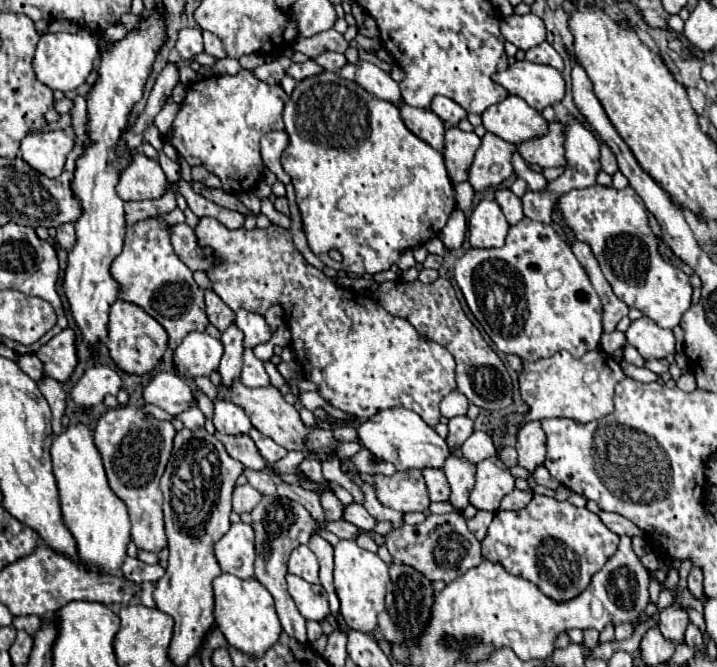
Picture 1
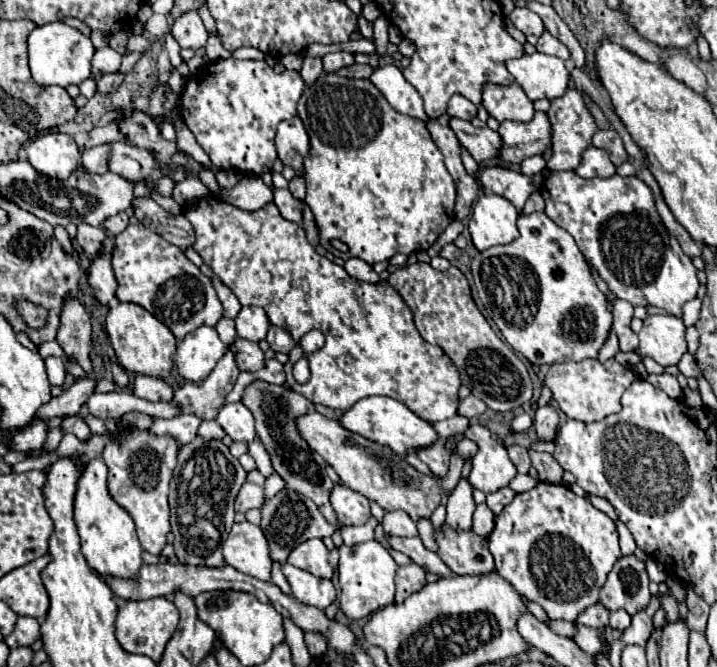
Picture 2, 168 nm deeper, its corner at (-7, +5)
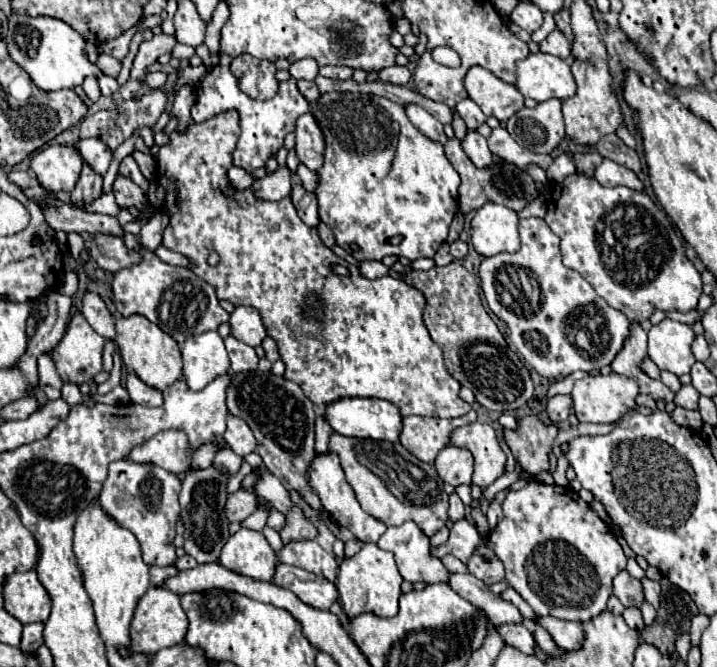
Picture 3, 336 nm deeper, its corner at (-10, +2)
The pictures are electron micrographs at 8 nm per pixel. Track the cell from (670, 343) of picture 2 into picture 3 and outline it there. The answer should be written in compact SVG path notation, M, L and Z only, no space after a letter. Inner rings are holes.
M663 319L649 331L649 357L661 371L671 371L677 377L691 371L695 357L691 343L695 333L689 325Z

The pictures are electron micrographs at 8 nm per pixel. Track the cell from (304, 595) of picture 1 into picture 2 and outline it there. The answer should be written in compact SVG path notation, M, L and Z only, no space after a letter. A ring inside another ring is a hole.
M284 564L282 568L286 580L290 582L292 586L292 592L294 592L294 598L300 600L302 604L308 604L308 606L316 606L320 610L328 608L330 604L334 604L336 600L336 590L334 590L334 584L330 580L324 580L324 578L316 578L312 576L310 572L306 570L300 570L292 564Z

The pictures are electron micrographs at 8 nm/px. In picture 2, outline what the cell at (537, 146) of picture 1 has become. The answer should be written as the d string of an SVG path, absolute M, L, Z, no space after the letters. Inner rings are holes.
M568 88L568 92L556 100L552 100L550 110L546 112L550 126L552 126L552 158L548 160L546 168L548 170L574 170L580 164L580 156L582 152L588 148L592 134L596 132L596 124L580 96L580 92L576 92L574 88Z

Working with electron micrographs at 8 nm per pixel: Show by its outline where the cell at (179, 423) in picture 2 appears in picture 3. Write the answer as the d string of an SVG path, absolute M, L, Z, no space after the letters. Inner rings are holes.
M161 431L143 445L133 447L129 459L135 463L159 465L171 473L181 473L191 467L191 449L183 431Z

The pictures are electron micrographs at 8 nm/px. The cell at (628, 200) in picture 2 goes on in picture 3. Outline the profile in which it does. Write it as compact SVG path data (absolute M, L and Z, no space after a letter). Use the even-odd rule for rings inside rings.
M577 173L569 175L557 187L559 199L555 201L555 209L547 209L545 221L561 239L563 263L583 275L591 287L595 287L597 295L637 323L649 319L657 309L687 313L697 307L701 295L701 275L687 259L683 239L677 235L677 229L673 231L671 219L651 201L647 193L633 191L629 187L603 187L597 179L587 179Z

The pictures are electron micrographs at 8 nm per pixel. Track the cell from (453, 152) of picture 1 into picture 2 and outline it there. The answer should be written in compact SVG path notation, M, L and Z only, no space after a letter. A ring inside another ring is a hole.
M452 118L450 128L454 130L460 144L470 152L470 156L476 162L486 162L486 160L494 158L498 154L498 148L502 146L502 140L500 140L498 132L490 130L488 126L486 128L476 128L468 120Z

